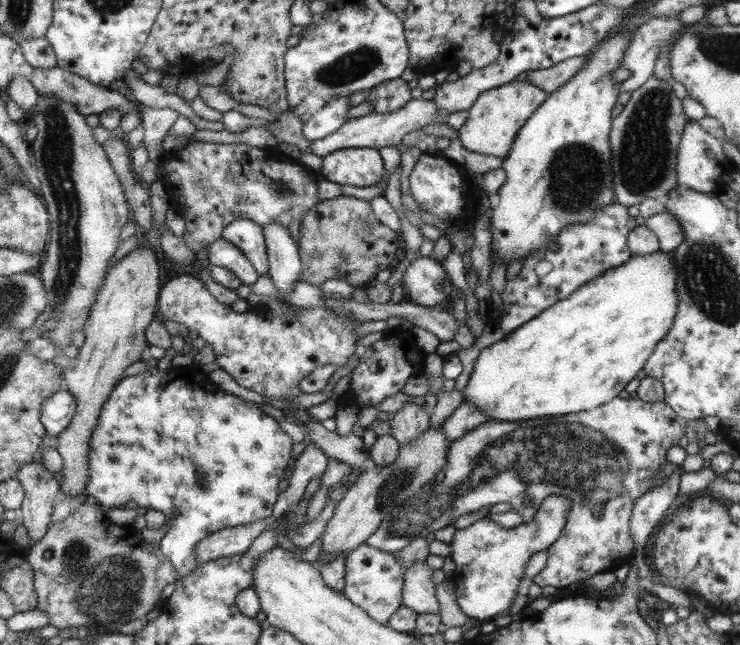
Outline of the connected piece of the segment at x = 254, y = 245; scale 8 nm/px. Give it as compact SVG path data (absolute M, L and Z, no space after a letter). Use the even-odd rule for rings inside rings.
M237 218L221 230L221 240L227 240L237 246L243 256L253 264L259 276L267 274L267 248L261 226L247 218Z

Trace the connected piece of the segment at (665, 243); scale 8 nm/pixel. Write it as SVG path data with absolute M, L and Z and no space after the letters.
M669 212L655 214L655 216L647 218L645 226L657 236L659 252L669 254L669 252L677 250L681 246L681 242L685 242L685 234L681 230L681 224Z

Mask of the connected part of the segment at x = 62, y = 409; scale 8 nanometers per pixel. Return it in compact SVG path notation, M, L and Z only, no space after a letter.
M61 388L53 398L41 406L41 422L49 436L59 436L71 422L77 410L77 400L67 394L67 388Z

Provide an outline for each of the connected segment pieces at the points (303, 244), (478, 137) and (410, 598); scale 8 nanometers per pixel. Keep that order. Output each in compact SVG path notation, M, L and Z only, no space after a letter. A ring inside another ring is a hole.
M339 196L319 202L301 216L297 246L301 258L299 282L321 286L325 280L339 280L351 286L363 286L391 264L399 248L399 240L397 232L389 230L373 216L369 202Z
M517 80L483 92L475 100L475 104L467 110L467 122L463 124L463 128L457 130L463 150L475 154L489 154L505 160L515 142L517 132L521 130L525 120L545 102L547 96L549 94L545 90L539 90L531 82L517 82Z
M411 564L405 570L403 584L403 606L417 614L439 614L435 598L435 582L431 578L433 568L427 564Z

